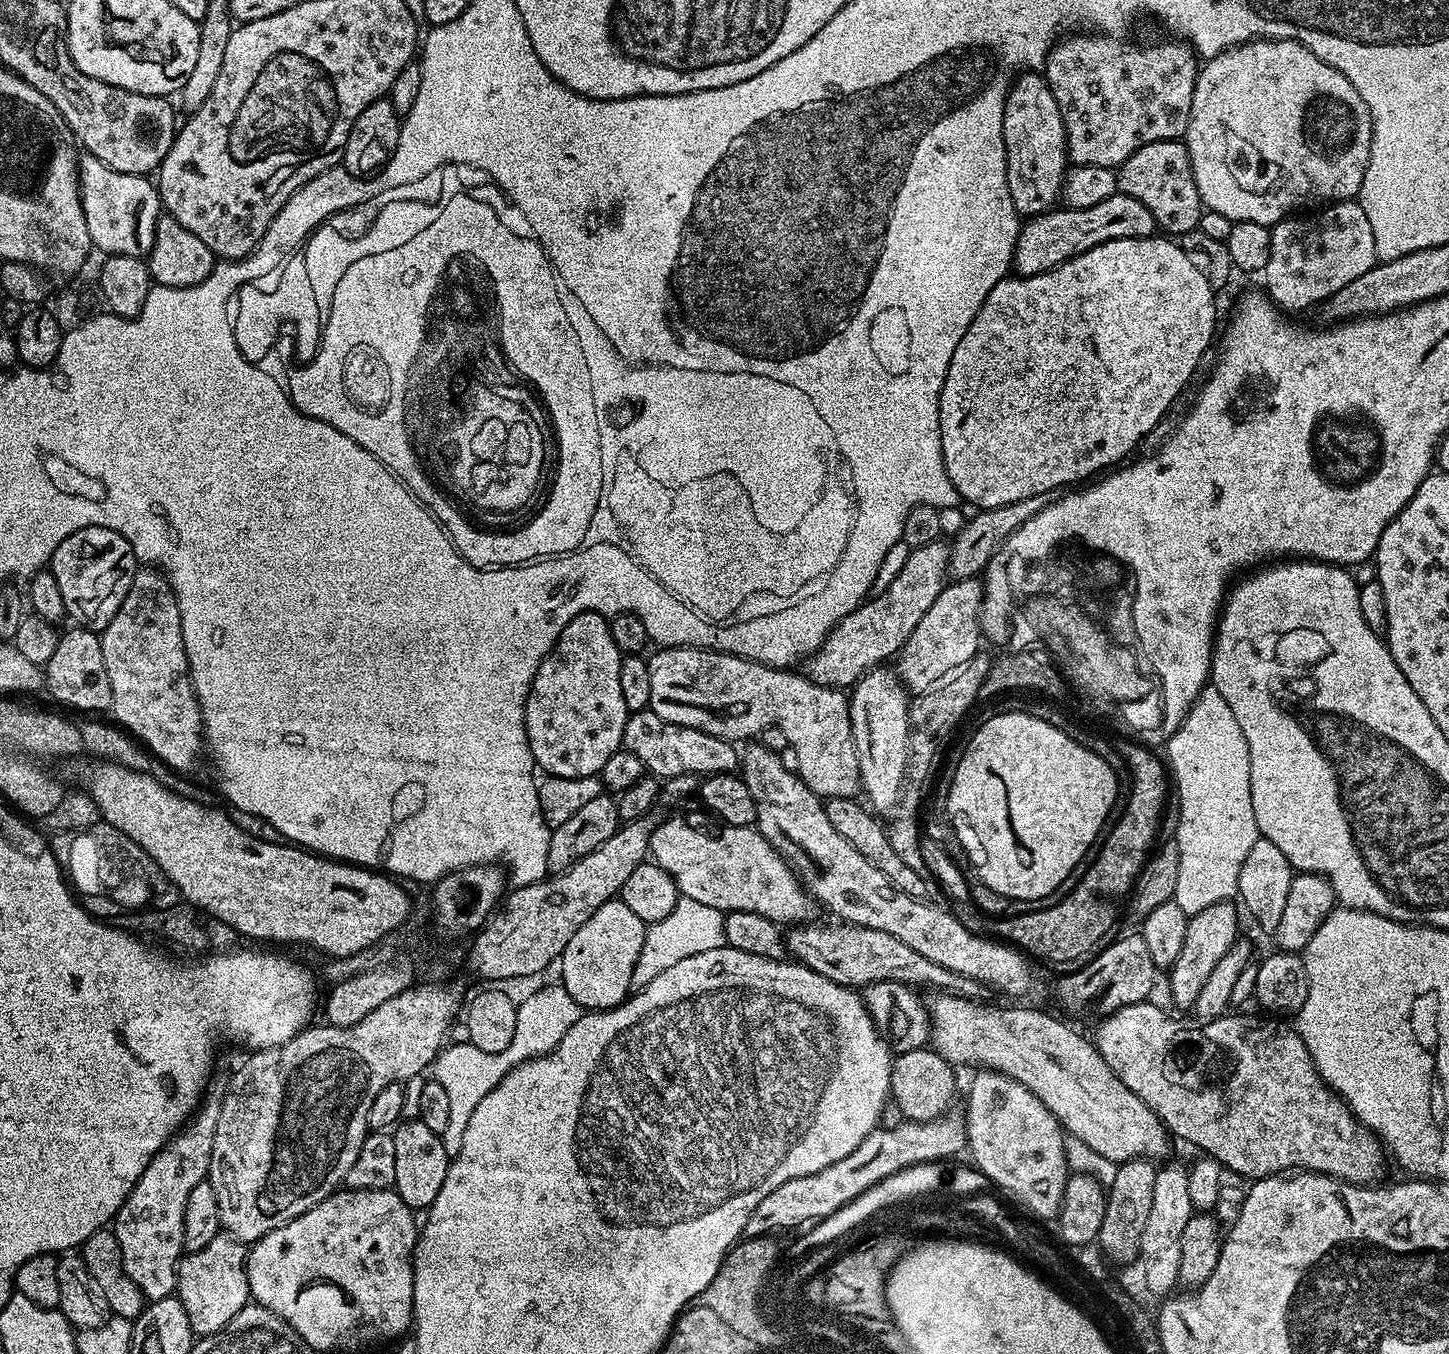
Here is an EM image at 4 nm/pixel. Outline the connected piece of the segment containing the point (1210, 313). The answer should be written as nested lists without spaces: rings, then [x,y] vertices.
[[[1164,234],[1102,242],[1102,246],[1094,246],[1051,268],[1049,272],[1033,276],[1013,275],[998,282],[994,290],[990,290],[986,302],[982,302],[982,310],[978,310],[974,322],[970,322],[970,330],[962,334],[962,342],[958,342],[954,358],[950,358],[950,370],[946,370],[946,382],[940,391],[940,437],[944,465],[961,501],[969,500],[977,504],[977,509],[983,510],[1006,506],[1022,498],[1048,496],[1055,488],[1064,490],[1079,485],[1127,461],[1133,455],[1131,452],[1140,443],[1143,445],[1148,435],[1167,417],[1164,415],[1168,407],[1191,382],[1204,351],[1211,346],[1212,335],[1216,332],[1216,300],[1212,296],[1215,295],[1210,282],[1206,282],[1204,275],[1190,263],[1190,258],[1182,254],[1179,243]]]

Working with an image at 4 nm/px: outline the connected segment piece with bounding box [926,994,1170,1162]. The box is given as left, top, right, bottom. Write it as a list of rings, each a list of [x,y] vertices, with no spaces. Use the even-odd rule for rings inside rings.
[[[933,995],[933,1000],[927,1001],[928,1018],[930,1021],[930,1044],[935,1051],[940,1053],[942,1058],[946,1058],[949,1064],[953,1066],[961,1066],[960,1064],[980,1064],[985,1069],[1001,1072],[1010,1078],[1014,1078],[1018,1082],[1022,1082],[1022,1086],[1029,1088],[1047,1108],[1049,1108],[1056,1119],[1060,1121],[1062,1128],[1069,1137],[1076,1137],[1090,1146],[1091,1150],[1096,1151],[1102,1158],[1110,1159],[1115,1162],[1123,1162],[1125,1160],[1150,1160],[1159,1161],[1159,1156],[1164,1156],[1168,1152],[1168,1140],[1170,1141],[1170,1133],[1161,1120],[1154,1114],[1154,1110],[1150,1110],[1150,1106],[1146,1106],[1146,1102],[1142,1102],[1142,1098],[1138,1098],[1138,1094],[1134,1094],[1121,1082],[1114,1074],[1114,1070],[1110,1070],[1110,1066],[1106,1066],[1106,1062],[1102,1058],[1102,1054],[1096,1049],[1095,1043],[1091,1039],[1088,1040],[1080,1032],[1075,1032],[1068,1024],[1063,1024],[1060,1020],[1055,1020],[1048,1012],[1039,1012],[1036,1008],[987,1008],[986,1003],[970,1000],[966,997],[952,997],[947,995]]]

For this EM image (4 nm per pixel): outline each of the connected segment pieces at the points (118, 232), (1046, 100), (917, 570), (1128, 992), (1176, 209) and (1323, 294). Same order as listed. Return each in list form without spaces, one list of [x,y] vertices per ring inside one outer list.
[[[87,154],[78,160],[80,201],[86,214],[86,230],[90,230],[92,247],[108,256],[147,257],[154,246],[154,230],[162,214],[160,189],[148,176],[122,174],[110,170],[98,158]]]
[[[1032,70],[1025,71],[1019,79],[1009,88],[1004,107],[1002,122],[1006,150],[1004,181],[1008,184],[1010,198],[1016,211],[1021,217],[1031,218],[1049,211],[1061,199],[1064,174],[1070,167],[1070,161],[1062,114],[1058,110],[1058,102],[1047,80]]]
[[[938,539],[911,549],[900,573],[884,589],[881,587],[875,595],[837,622],[819,650],[803,661],[802,668],[805,668],[803,671],[809,680],[827,688],[848,690],[867,672],[881,667],[891,656],[893,659],[899,653],[910,634],[914,634],[918,622],[922,622],[930,606],[934,606],[934,598],[942,594],[949,579],[950,548],[944,543],[943,539]]]
[[[1139,932],[1117,937],[1088,964],[1073,969],[1056,984],[1056,996],[1061,1006],[1076,1014],[1096,1012],[1105,1016],[1128,1005],[1145,1003],[1156,984],[1158,970],[1149,957],[1146,940]]]
[[[1180,140],[1150,142],[1134,150],[1134,154],[1130,154],[1130,158],[1115,169],[1115,173],[1117,189],[1130,198],[1138,198],[1138,202],[1142,202],[1142,206],[1154,214],[1157,225],[1165,233],[1179,238],[1182,234],[1199,229],[1202,211],[1200,195],[1198,186],[1194,186],[1190,154]]]
[[[1355,199],[1333,202],[1313,212],[1316,212],[1313,216],[1289,215],[1270,228],[1270,259],[1262,273],[1262,288],[1273,304],[1288,314],[1296,314],[1292,312],[1300,312],[1311,304],[1319,305],[1338,290],[1342,290],[1346,282],[1354,282],[1358,274],[1366,274],[1366,270],[1378,263],[1374,250],[1374,230],[1370,230],[1366,210],[1362,210]]]

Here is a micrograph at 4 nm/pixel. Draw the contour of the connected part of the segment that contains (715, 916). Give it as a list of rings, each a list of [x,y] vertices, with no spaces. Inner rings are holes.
[[[682,898],[662,918],[662,922],[654,922],[644,929],[642,954],[638,954],[638,962],[634,966],[632,987],[639,990],[645,988],[662,970],[670,970],[670,966],[690,958],[694,954],[706,954],[706,950],[718,950],[726,945],[725,913],[714,910],[714,906],[705,906],[702,902],[694,902],[694,898]]]

